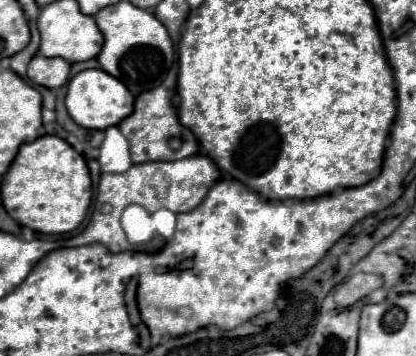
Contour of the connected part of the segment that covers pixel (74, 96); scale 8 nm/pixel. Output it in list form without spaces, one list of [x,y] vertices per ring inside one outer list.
[[[83,70],[71,82],[65,98],[65,106],[69,116],[83,128],[89,130],[105,130],[109,126],[117,126],[127,114],[133,110],[133,94],[111,74],[103,70]]]

